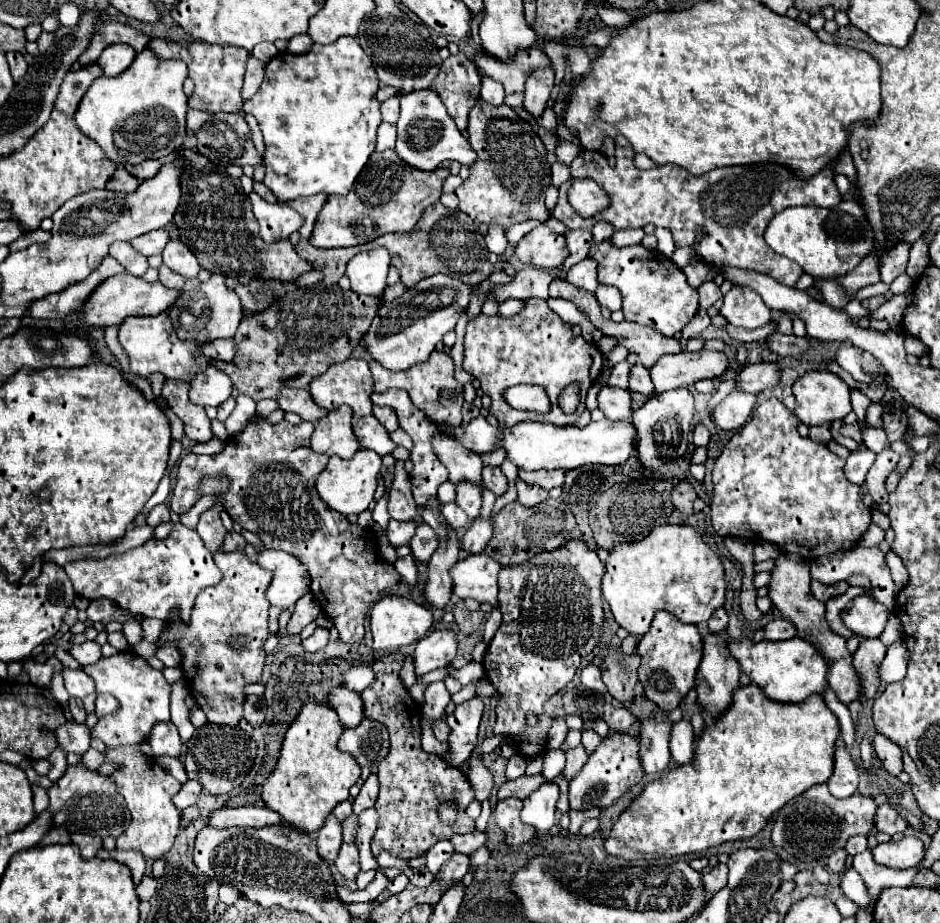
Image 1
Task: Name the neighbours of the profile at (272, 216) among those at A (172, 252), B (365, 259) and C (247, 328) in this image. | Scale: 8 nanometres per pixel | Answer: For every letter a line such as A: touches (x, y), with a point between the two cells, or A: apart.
A: apart
B: apart
C: apart

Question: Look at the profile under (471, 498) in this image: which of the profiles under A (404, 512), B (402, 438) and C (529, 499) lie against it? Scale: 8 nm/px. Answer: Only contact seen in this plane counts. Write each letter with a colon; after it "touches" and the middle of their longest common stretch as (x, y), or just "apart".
A: apart
B: apart
C: apart

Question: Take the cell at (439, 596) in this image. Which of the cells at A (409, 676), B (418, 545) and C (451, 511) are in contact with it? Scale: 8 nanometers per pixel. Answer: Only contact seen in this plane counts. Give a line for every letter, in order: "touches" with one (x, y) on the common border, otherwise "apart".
A: apart
B: touches (437, 537)
C: touches (446, 518)

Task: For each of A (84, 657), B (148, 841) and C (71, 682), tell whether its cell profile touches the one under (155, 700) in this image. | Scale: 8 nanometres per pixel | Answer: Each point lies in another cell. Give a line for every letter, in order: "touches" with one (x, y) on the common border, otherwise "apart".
A: touches (93, 663)
B: touches (122, 745)
C: touches (91, 679)

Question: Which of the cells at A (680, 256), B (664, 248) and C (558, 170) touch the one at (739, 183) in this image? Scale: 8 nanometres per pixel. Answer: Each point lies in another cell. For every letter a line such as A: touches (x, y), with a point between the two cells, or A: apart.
A: touches (691, 249)
B: touches (670, 232)
C: touches (569, 171)

